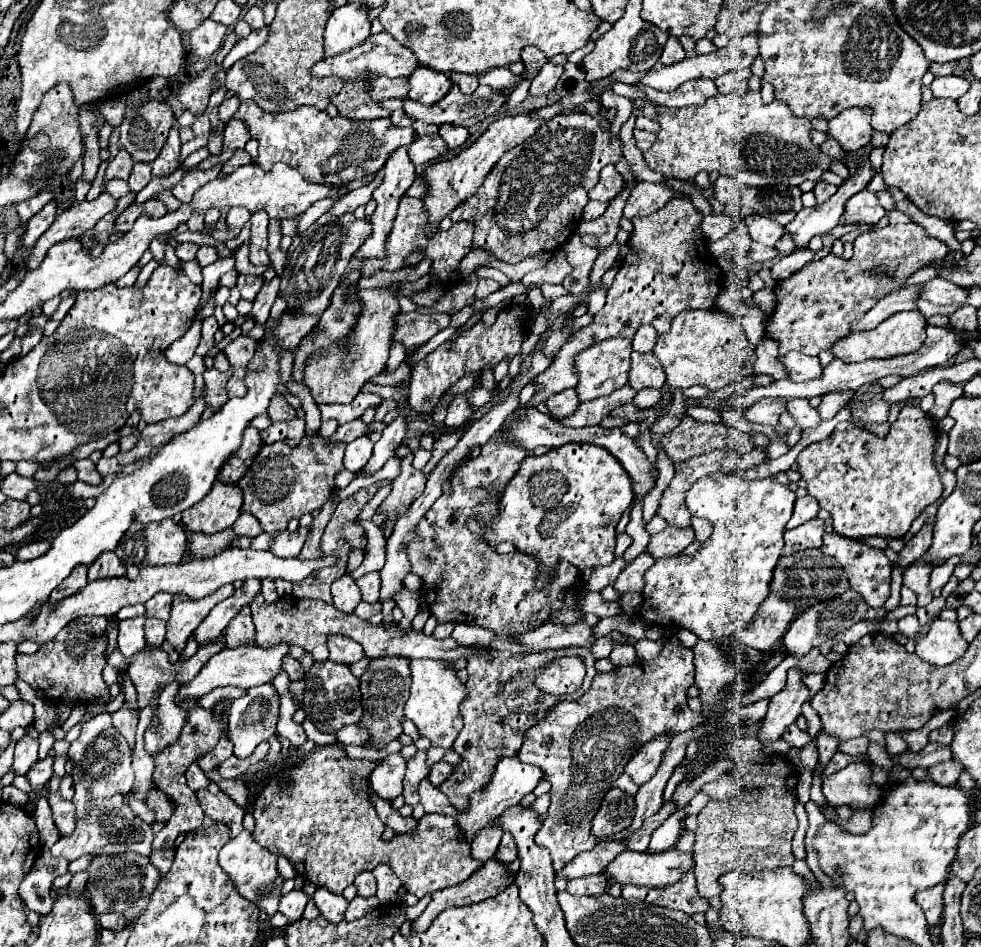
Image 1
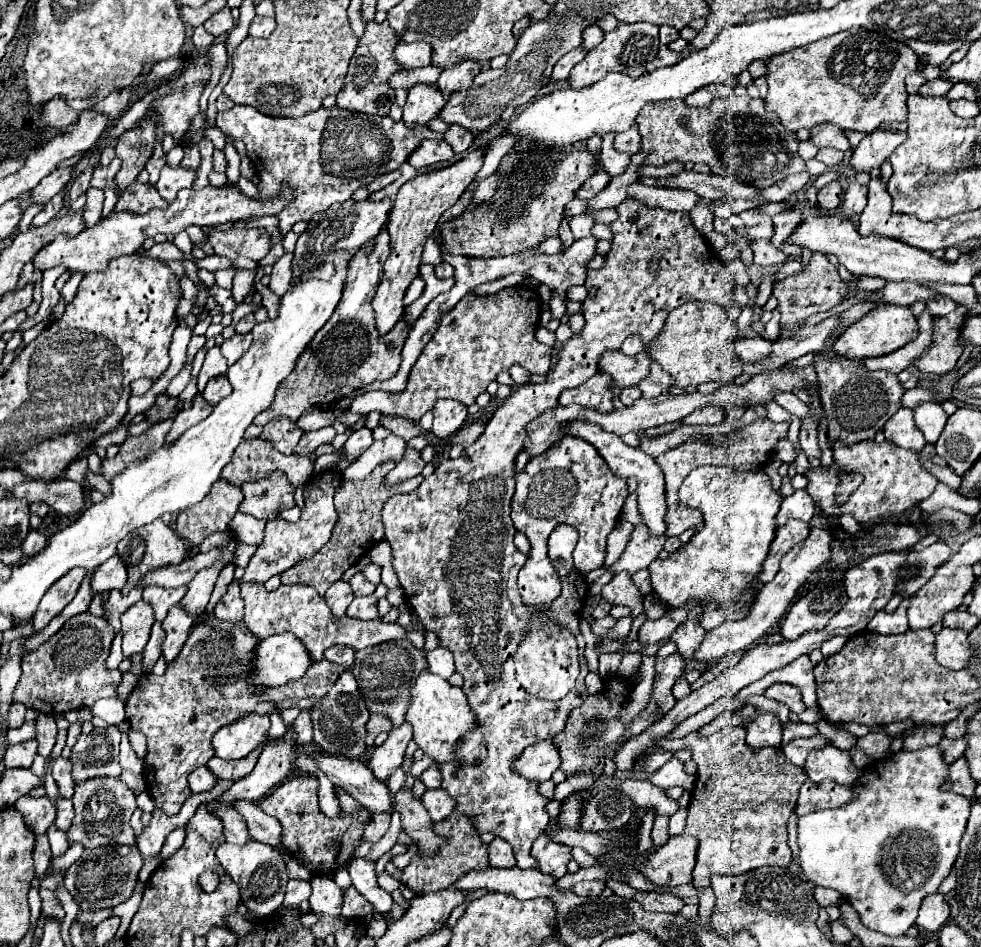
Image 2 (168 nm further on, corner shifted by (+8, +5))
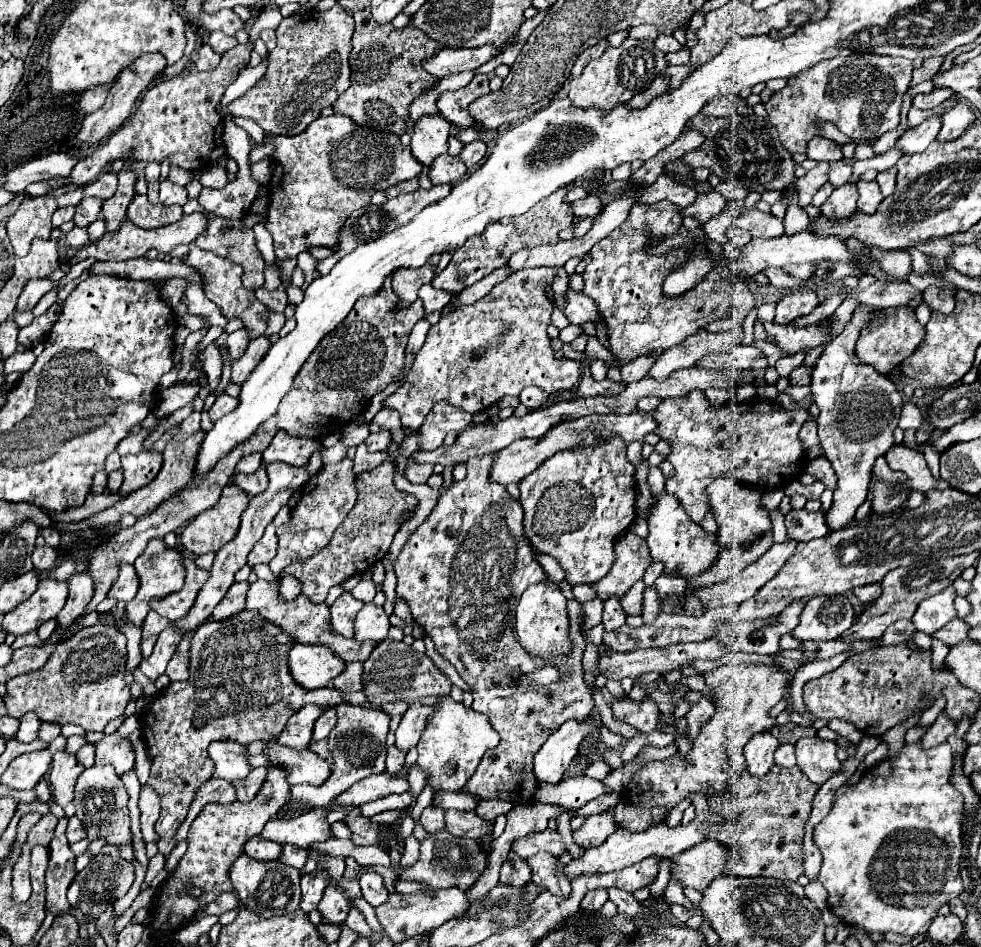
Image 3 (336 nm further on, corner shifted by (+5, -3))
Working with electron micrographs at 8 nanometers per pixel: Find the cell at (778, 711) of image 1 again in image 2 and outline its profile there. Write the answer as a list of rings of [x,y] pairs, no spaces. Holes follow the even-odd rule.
[[[762,712],[758,714],[748,726],[746,742],[752,748],[764,748],[764,746],[780,746],[782,740],[782,722],[778,714],[774,712]]]

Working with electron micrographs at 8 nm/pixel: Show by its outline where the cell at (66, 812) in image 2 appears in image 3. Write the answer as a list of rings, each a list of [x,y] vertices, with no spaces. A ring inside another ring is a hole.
[[[77,816],[69,818],[69,826],[67,826],[67,838],[69,838],[69,842],[79,842],[79,840],[87,838],[87,832],[85,832],[85,828],[83,828],[83,824],[81,824],[81,820],[79,820]]]

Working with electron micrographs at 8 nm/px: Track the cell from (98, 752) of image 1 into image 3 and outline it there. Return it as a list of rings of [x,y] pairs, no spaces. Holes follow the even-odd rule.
[[[117,734],[105,736],[101,742],[97,742],[95,754],[97,754],[95,764],[111,764],[119,776],[125,774],[127,770],[131,770],[131,766],[135,762],[133,746],[129,744],[129,740],[119,738]]]

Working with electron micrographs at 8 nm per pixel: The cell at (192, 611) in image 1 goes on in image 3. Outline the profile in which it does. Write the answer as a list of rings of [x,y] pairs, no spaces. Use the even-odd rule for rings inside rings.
[[[183,638],[167,664],[167,676],[171,682],[189,678],[189,638]]]

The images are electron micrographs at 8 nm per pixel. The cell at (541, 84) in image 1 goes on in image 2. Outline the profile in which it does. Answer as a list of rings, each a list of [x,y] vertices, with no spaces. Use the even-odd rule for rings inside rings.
[[[576,48],[576,50],[572,50],[572,52],[568,52],[566,56],[562,56],[558,62],[556,62],[556,66],[554,66],[554,72],[552,72],[552,82],[558,82],[558,80],[566,80],[568,78],[568,74],[570,74],[570,70],[582,60],[586,56],[586,50],[580,50],[580,48]]]

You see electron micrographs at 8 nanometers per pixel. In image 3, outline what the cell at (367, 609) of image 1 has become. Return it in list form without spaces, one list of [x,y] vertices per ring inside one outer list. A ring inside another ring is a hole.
[[[365,604],[355,618],[355,640],[357,642],[373,642],[381,644],[387,638],[387,630],[391,628],[389,616],[383,606]]]

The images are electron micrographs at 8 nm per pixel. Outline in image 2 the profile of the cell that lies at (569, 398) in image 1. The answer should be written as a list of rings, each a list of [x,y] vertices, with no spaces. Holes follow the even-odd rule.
[[[594,376],[590,380],[586,380],[584,384],[576,386],[576,388],[566,388],[558,402],[560,406],[568,406],[568,404],[580,404],[582,408],[590,408],[596,412],[612,412],[614,404],[612,404],[614,392],[612,392],[612,380],[608,380],[608,376]]]

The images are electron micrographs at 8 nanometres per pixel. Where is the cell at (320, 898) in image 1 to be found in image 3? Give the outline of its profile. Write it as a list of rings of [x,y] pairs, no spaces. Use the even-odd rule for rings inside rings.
[[[327,886],[325,894],[319,902],[319,912],[323,914],[325,920],[329,920],[327,924],[339,924],[341,926],[349,914],[349,910],[351,910],[349,896],[335,886]]]

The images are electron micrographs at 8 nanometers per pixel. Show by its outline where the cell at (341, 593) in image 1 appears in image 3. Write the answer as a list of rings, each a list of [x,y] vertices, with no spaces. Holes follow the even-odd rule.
[[[341,594],[335,604],[331,606],[331,622],[333,622],[333,628],[345,636],[345,638],[353,638],[355,630],[353,630],[353,622],[355,622],[355,616],[357,612],[363,608],[363,602],[355,600],[351,594]]]

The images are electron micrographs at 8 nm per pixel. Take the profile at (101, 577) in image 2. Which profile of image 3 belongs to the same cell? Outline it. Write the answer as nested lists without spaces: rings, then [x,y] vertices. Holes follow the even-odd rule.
[[[121,564],[119,566],[119,576],[117,580],[113,582],[111,590],[109,590],[109,598],[115,598],[115,600],[133,600],[135,594],[137,594],[139,586],[137,586],[137,572],[135,572],[135,566],[133,564]]]

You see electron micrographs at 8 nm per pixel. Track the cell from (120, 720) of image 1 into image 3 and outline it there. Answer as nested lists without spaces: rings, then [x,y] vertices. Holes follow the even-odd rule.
[[[149,786],[141,788],[141,798],[139,798],[139,810],[141,810],[141,834],[145,842],[157,842],[159,836],[155,832],[155,822],[159,818],[159,796],[153,794]]]

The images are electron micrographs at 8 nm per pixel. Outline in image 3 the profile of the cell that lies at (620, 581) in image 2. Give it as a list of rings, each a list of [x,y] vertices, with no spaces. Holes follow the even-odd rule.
[[[609,598],[607,602],[605,602],[605,608],[603,608],[603,628],[605,628],[605,632],[611,632],[611,630],[617,630],[617,628],[621,628],[623,624],[625,624],[625,612],[623,612],[623,608],[621,608],[621,602],[619,602],[619,598]]]

